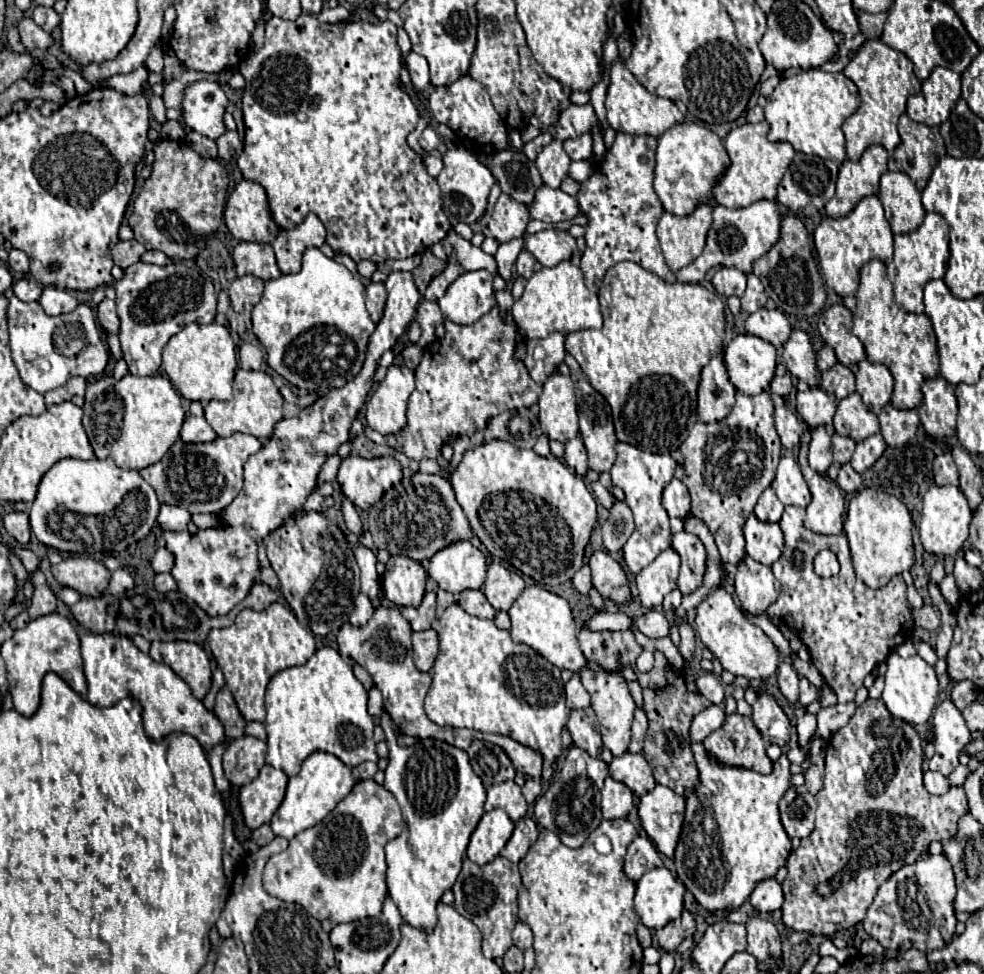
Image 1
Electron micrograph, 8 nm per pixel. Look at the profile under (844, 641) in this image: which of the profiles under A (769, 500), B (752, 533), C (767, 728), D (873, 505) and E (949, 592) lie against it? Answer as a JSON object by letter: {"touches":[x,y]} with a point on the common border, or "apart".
{"A":{"touches":[781,515]},"B":{"touches":[783,544]},"C":"apart","D":{"touches":[854,569]},"E":"apart"}

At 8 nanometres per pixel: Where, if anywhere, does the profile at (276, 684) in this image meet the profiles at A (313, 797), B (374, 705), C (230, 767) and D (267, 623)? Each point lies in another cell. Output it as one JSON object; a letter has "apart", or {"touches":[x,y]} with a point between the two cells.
{"A":{"touches":[323,751]},"B":{"touches":[366,705]},"C":{"touches":[266,752]},"D":{"touches":[275,673]}}

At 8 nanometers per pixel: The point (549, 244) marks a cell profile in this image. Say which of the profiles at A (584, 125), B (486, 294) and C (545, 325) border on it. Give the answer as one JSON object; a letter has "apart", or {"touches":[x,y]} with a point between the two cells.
{"A":"apart","B":"apart","C":{"touches":[557,264]}}

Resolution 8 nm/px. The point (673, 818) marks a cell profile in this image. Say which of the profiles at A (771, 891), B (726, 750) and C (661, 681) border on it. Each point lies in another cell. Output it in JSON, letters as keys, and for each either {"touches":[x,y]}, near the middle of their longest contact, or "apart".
{"A":"apart","B":"apart","C":{"touches":[671,789]}}

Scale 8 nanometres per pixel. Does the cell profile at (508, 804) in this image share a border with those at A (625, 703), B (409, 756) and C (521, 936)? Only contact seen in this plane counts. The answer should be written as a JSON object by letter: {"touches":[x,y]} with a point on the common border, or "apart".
{"A":"apart","B":{"touches":[485,800]},"C":"apart"}

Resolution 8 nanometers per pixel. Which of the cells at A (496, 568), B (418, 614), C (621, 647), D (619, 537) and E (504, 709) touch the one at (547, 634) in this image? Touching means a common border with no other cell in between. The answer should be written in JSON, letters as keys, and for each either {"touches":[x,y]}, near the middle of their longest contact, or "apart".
{"A":{"touches":[517,598]},"B":"apart","C":{"touches":[579,646]},"D":"apart","E":{"touches":[530,648]}}

